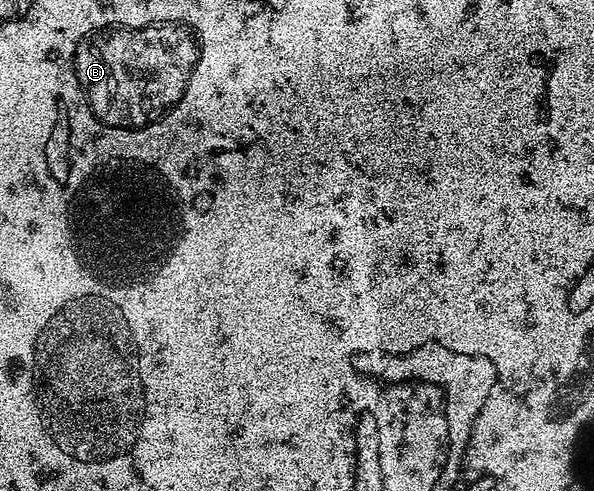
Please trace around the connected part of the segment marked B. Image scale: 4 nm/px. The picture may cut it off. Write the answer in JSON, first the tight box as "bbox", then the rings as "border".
{"bbox":[71,20,203,132],"border":[[[111,20],[111,24],[95,24],[95,28],[87,28],[87,32],[83,32],[79,40],[75,40],[75,48],[71,48],[71,76],[75,76],[79,100],[83,100],[87,116],[91,116],[91,120],[95,120],[99,128],[111,128],[111,132],[147,132],[147,128],[155,128],[155,124],[171,120],[171,116],[179,112],[179,104],[187,100],[187,92],[191,92],[191,80],[195,80],[199,64],[203,64],[203,36],[199,36],[199,28],[195,28],[191,20],[143,20],[143,24],[123,24],[123,20]]]}

